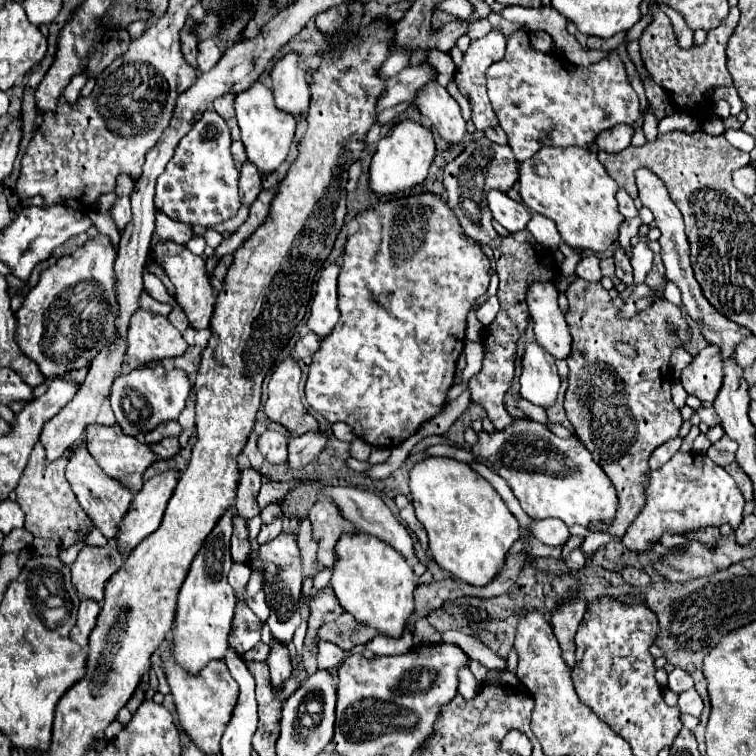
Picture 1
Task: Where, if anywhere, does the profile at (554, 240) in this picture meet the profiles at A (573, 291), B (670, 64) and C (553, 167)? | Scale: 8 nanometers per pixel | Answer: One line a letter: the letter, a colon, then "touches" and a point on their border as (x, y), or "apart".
A: apart
B: apart
C: touches (553, 222)

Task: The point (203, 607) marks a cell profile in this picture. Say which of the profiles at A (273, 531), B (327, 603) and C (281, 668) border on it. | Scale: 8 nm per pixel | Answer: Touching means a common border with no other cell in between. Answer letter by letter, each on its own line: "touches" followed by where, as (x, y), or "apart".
A: apart
B: apart
C: apart

